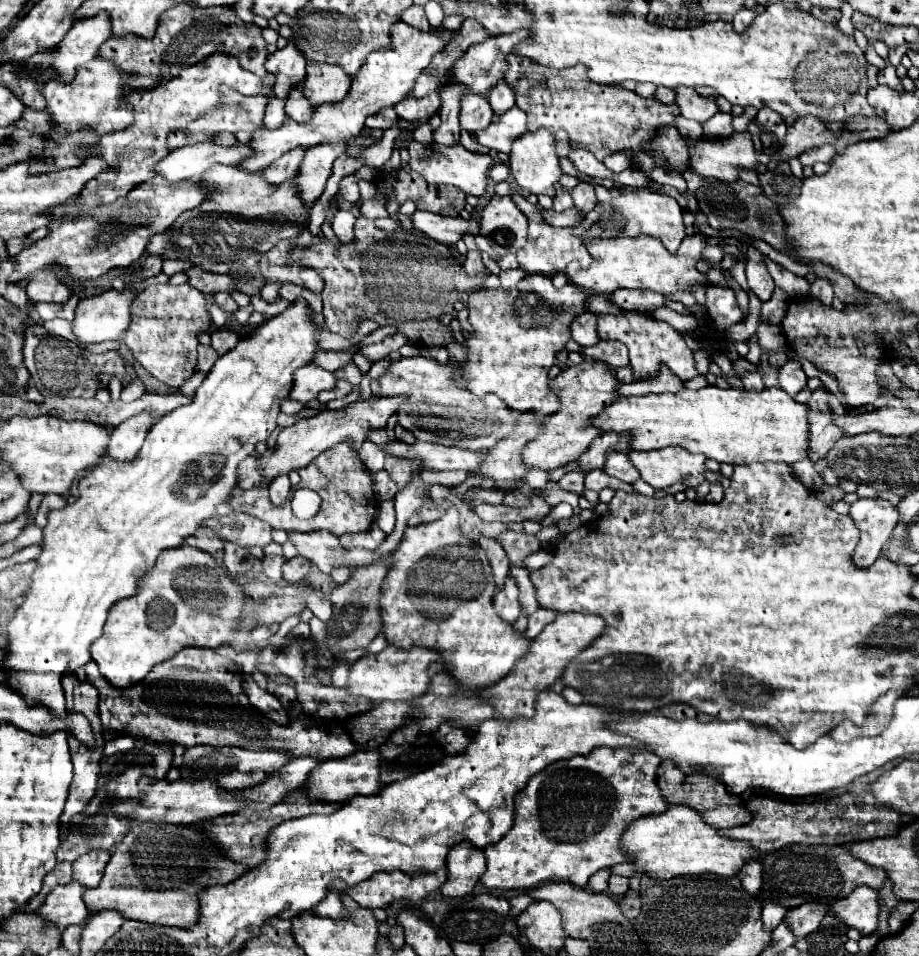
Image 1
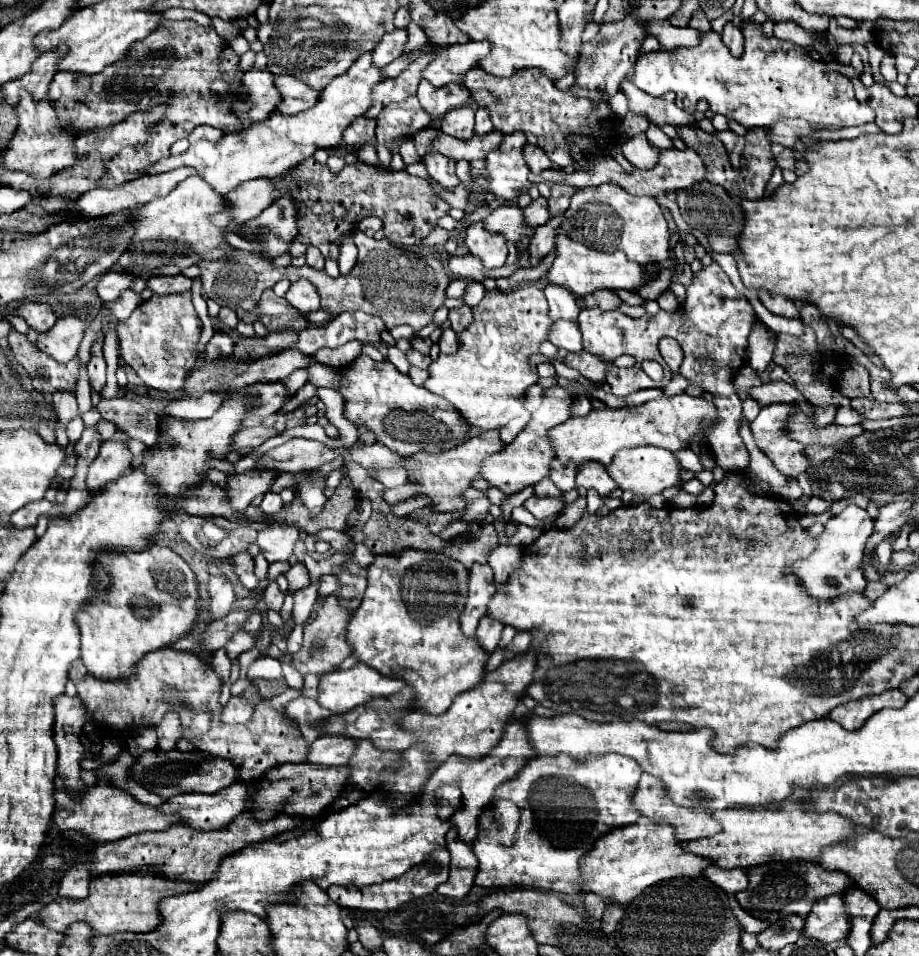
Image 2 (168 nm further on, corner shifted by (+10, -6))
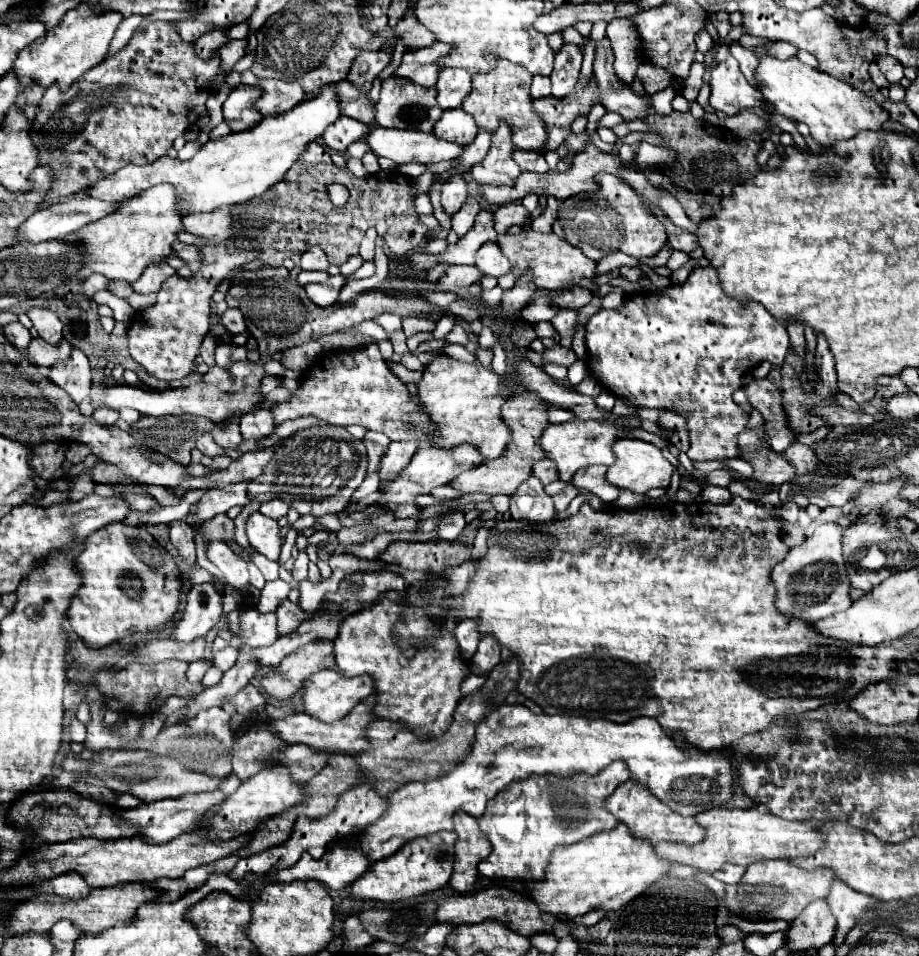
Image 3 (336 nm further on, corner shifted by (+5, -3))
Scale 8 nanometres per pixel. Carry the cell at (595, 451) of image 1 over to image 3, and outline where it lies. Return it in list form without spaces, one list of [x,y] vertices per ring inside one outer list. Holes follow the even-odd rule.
[[[543,458],[541,462],[533,464],[533,476],[537,476],[543,484],[551,484],[557,480],[557,470],[555,464],[549,462],[549,458]]]

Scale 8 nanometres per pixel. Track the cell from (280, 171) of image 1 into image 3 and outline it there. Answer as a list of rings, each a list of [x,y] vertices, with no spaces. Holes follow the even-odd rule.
[[[219,208],[207,214],[183,216],[183,228],[193,236],[205,238],[207,244],[221,244],[233,234],[233,220],[229,208]]]

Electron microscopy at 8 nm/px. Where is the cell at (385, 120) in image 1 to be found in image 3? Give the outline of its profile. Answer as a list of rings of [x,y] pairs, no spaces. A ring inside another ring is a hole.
[[[341,116],[339,122],[333,122],[333,124],[323,132],[321,142],[323,142],[327,148],[331,148],[331,150],[343,154],[351,142],[363,140],[369,130],[371,130],[371,128],[369,128],[367,124],[357,122],[357,120],[351,120],[351,118],[347,118],[347,116]]]

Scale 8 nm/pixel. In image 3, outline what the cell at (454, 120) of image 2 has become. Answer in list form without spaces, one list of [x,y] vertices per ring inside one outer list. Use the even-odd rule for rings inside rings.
[[[455,108],[443,112],[439,122],[435,122],[435,134],[439,134],[439,138],[447,142],[469,146],[475,140],[477,126],[469,114],[465,114],[461,108]]]

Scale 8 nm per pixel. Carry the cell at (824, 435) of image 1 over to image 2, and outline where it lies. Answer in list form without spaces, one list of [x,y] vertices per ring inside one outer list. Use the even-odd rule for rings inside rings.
[[[774,403],[762,407],[760,415],[750,423],[756,445],[772,459],[776,469],[786,477],[796,477],[808,469],[804,445],[790,439],[786,423],[798,413],[798,405]]]

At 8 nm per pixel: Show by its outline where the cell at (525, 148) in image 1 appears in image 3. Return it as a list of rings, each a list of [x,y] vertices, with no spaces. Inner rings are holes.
[[[501,122],[499,128],[491,136],[491,150],[483,158],[483,162],[471,168],[471,178],[477,184],[493,184],[493,186],[509,186],[521,174],[521,168],[513,162],[513,142],[511,128],[507,122]]]

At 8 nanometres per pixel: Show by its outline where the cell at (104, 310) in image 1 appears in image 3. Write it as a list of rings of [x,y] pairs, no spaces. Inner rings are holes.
[[[33,338],[25,350],[25,356],[27,356],[27,362],[29,364],[35,364],[35,366],[51,366],[55,364],[57,360],[67,360],[71,352],[71,344],[63,340],[61,348],[53,348],[51,344],[47,344],[45,340],[41,338]]]

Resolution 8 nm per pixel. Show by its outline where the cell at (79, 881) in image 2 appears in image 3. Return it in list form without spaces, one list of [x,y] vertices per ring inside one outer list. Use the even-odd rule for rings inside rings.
[[[67,872],[67,874],[61,874],[57,878],[51,880],[53,884],[53,892],[57,896],[65,896],[65,898],[87,898],[87,894],[91,892],[91,888],[87,886],[87,882],[75,874],[75,872]]]

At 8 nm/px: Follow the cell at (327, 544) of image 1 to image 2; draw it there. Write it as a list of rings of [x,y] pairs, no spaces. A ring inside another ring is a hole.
[[[264,527],[258,531],[258,545],[262,549],[262,555],[272,561],[288,561],[292,557],[294,545],[300,539],[298,529],[292,527]]]

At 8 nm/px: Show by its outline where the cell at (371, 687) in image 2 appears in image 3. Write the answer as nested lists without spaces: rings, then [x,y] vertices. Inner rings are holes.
[[[319,670],[319,674],[311,674],[307,682],[303,682],[303,712],[311,714],[319,722],[337,722],[343,718],[355,704],[373,694],[373,680],[365,676],[345,678],[335,670]]]

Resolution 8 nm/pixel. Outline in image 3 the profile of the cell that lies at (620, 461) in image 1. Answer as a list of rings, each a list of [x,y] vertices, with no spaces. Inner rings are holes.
[[[587,466],[573,476],[573,484],[581,490],[587,490],[599,496],[603,504],[611,504],[613,500],[617,500],[619,488],[611,486],[605,480],[605,472],[607,472],[607,466]]]

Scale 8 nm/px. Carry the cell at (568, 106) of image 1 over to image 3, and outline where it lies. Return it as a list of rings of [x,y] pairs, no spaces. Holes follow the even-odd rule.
[[[498,59],[495,70],[473,76],[473,88],[467,94],[461,108],[475,118],[479,130],[495,132],[499,126],[499,120],[505,120],[511,126],[513,142],[519,150],[537,150],[537,148],[543,148],[547,140],[547,132],[545,132],[543,120],[531,110],[533,98],[529,94],[529,86],[531,86],[531,74],[523,68],[523,65]]]

